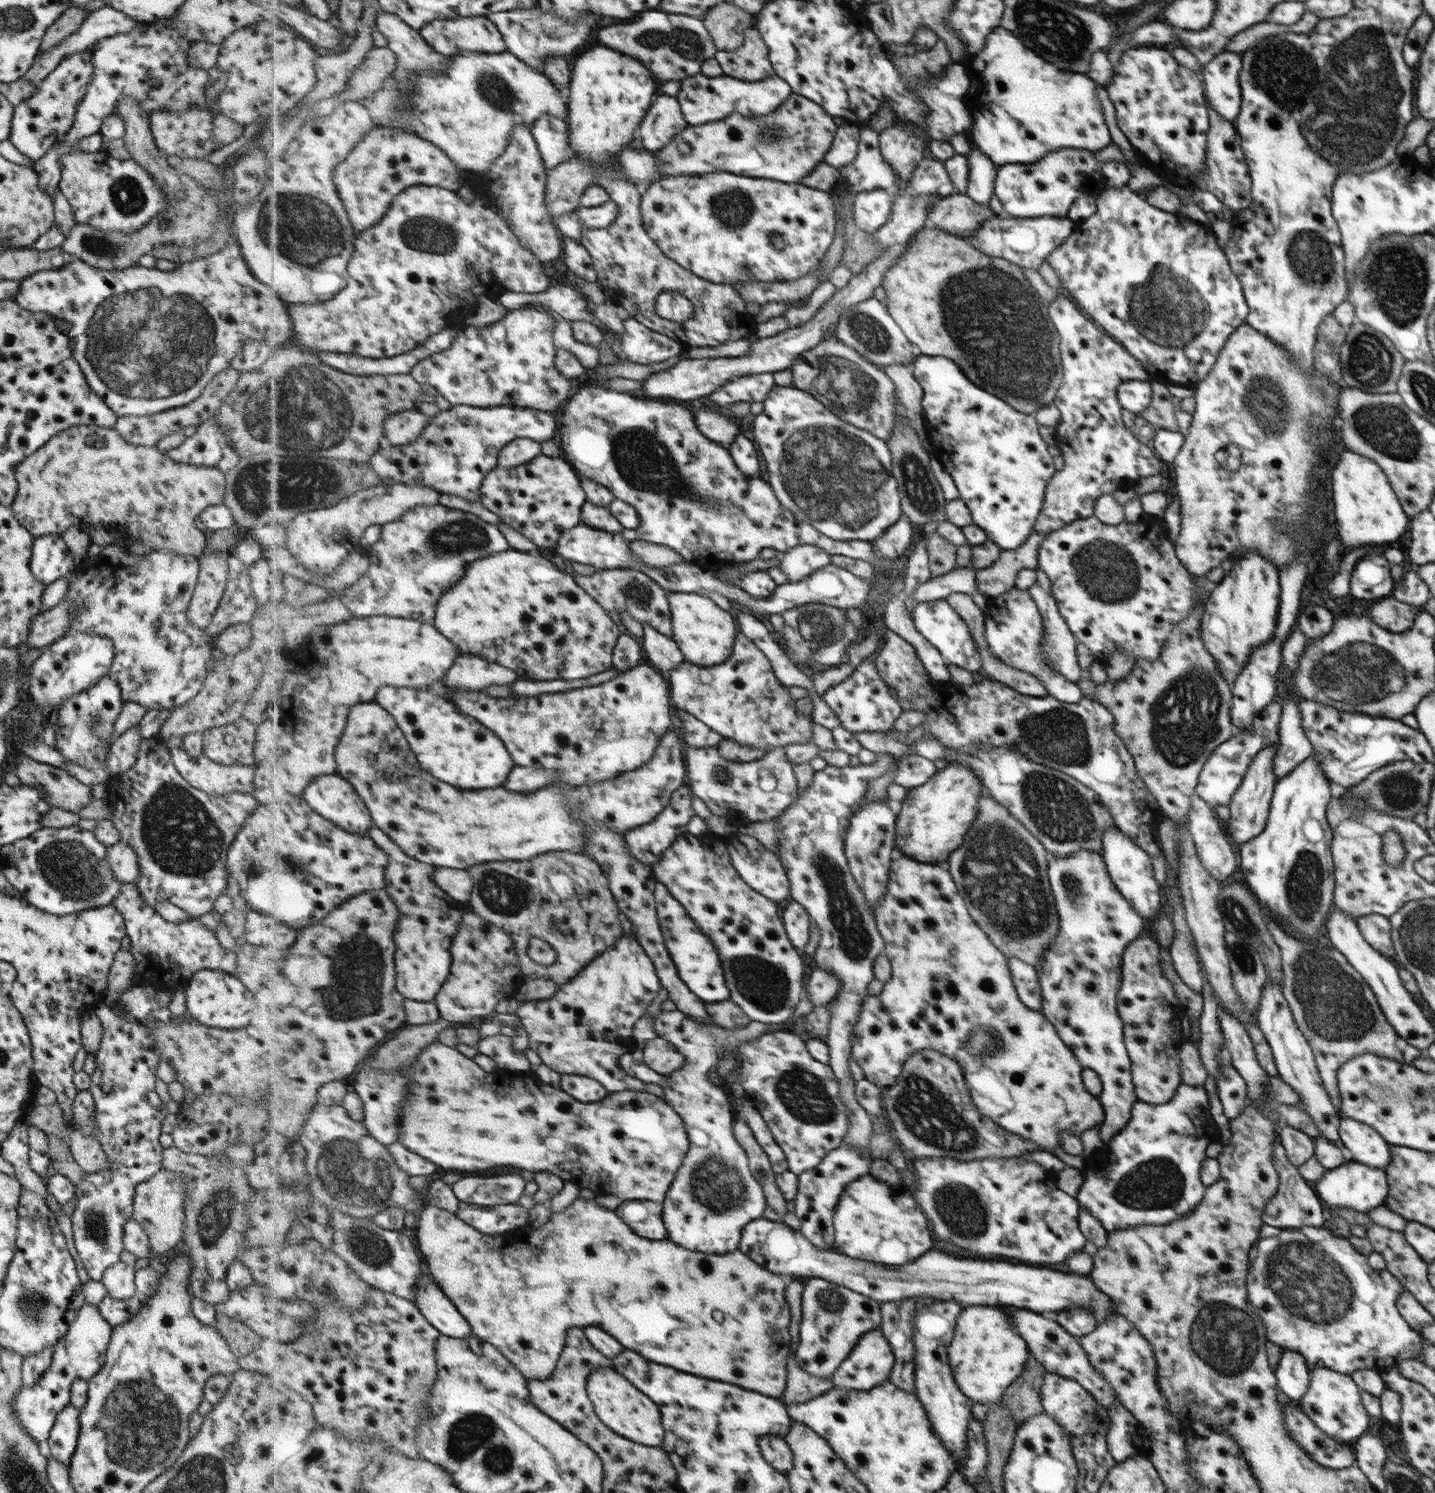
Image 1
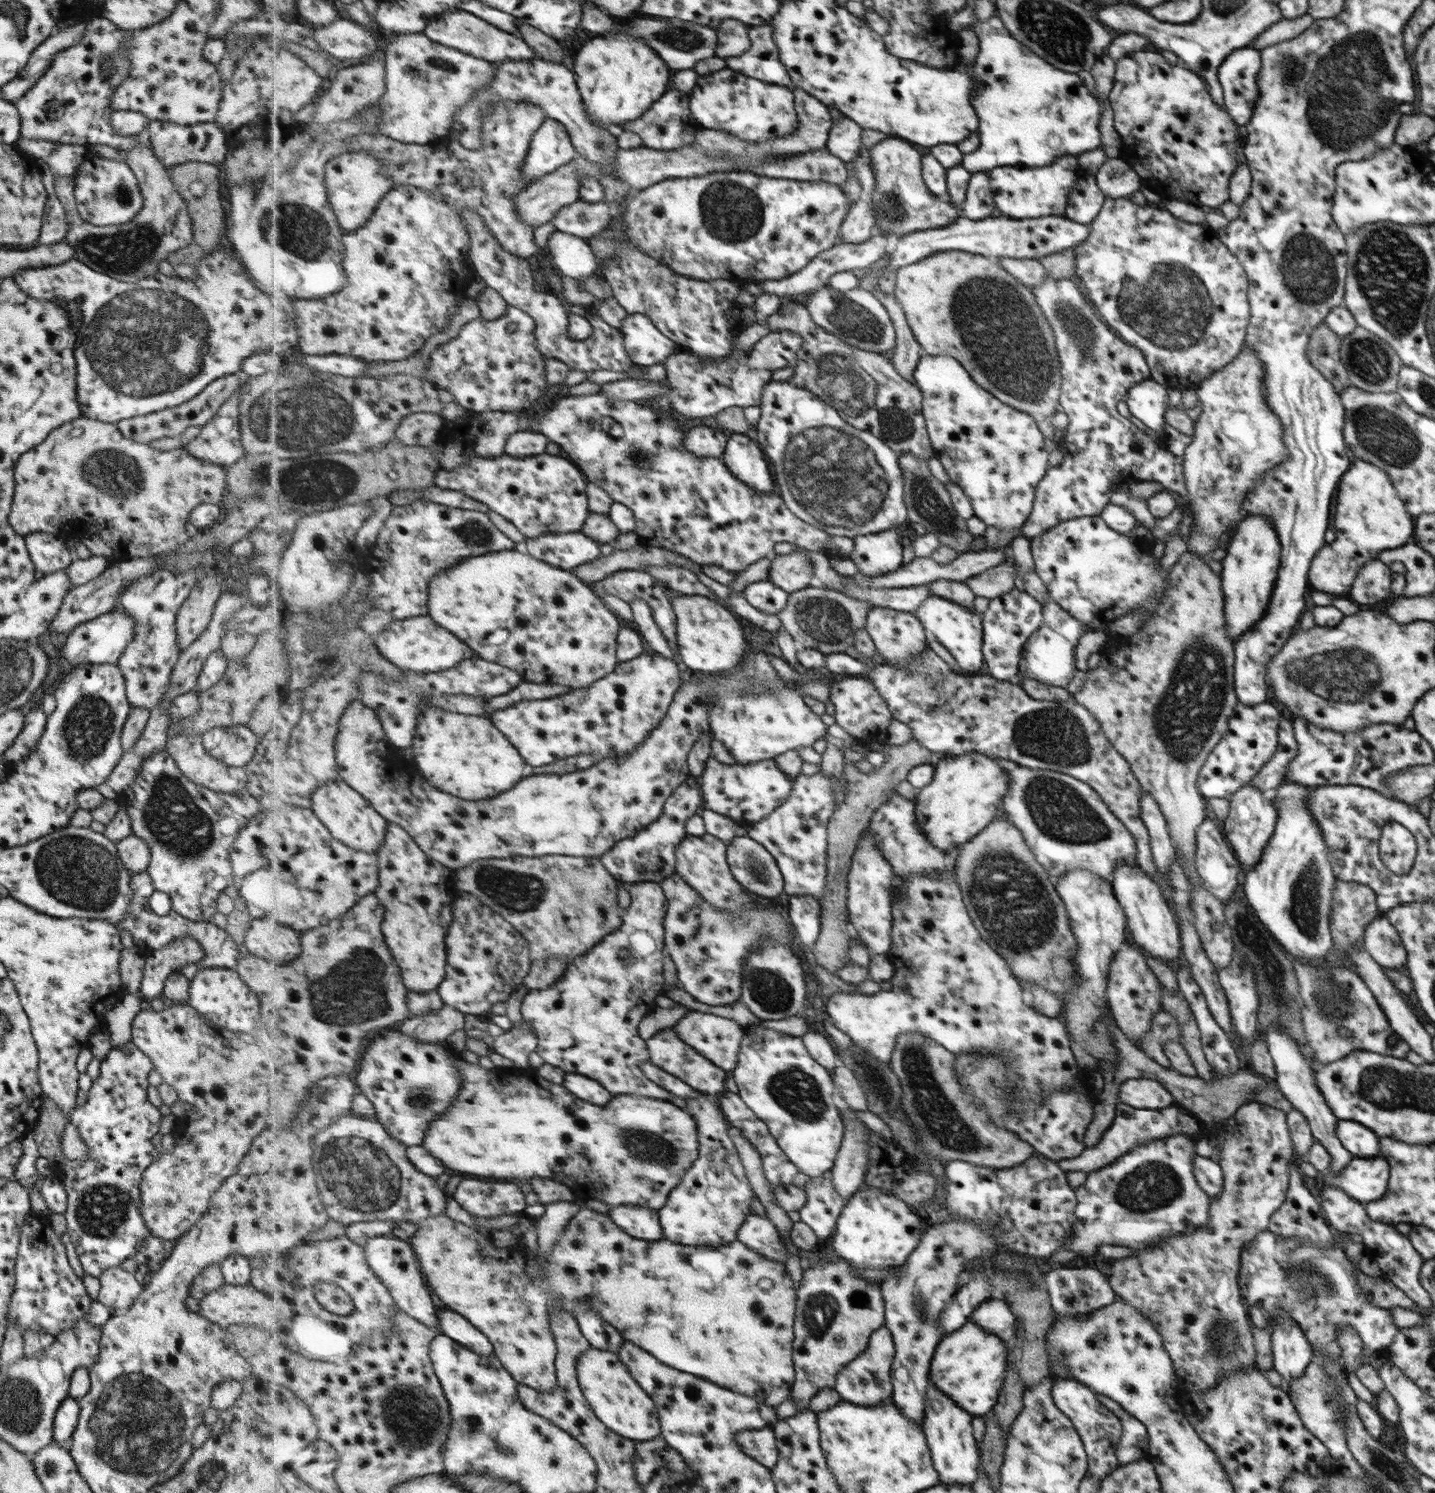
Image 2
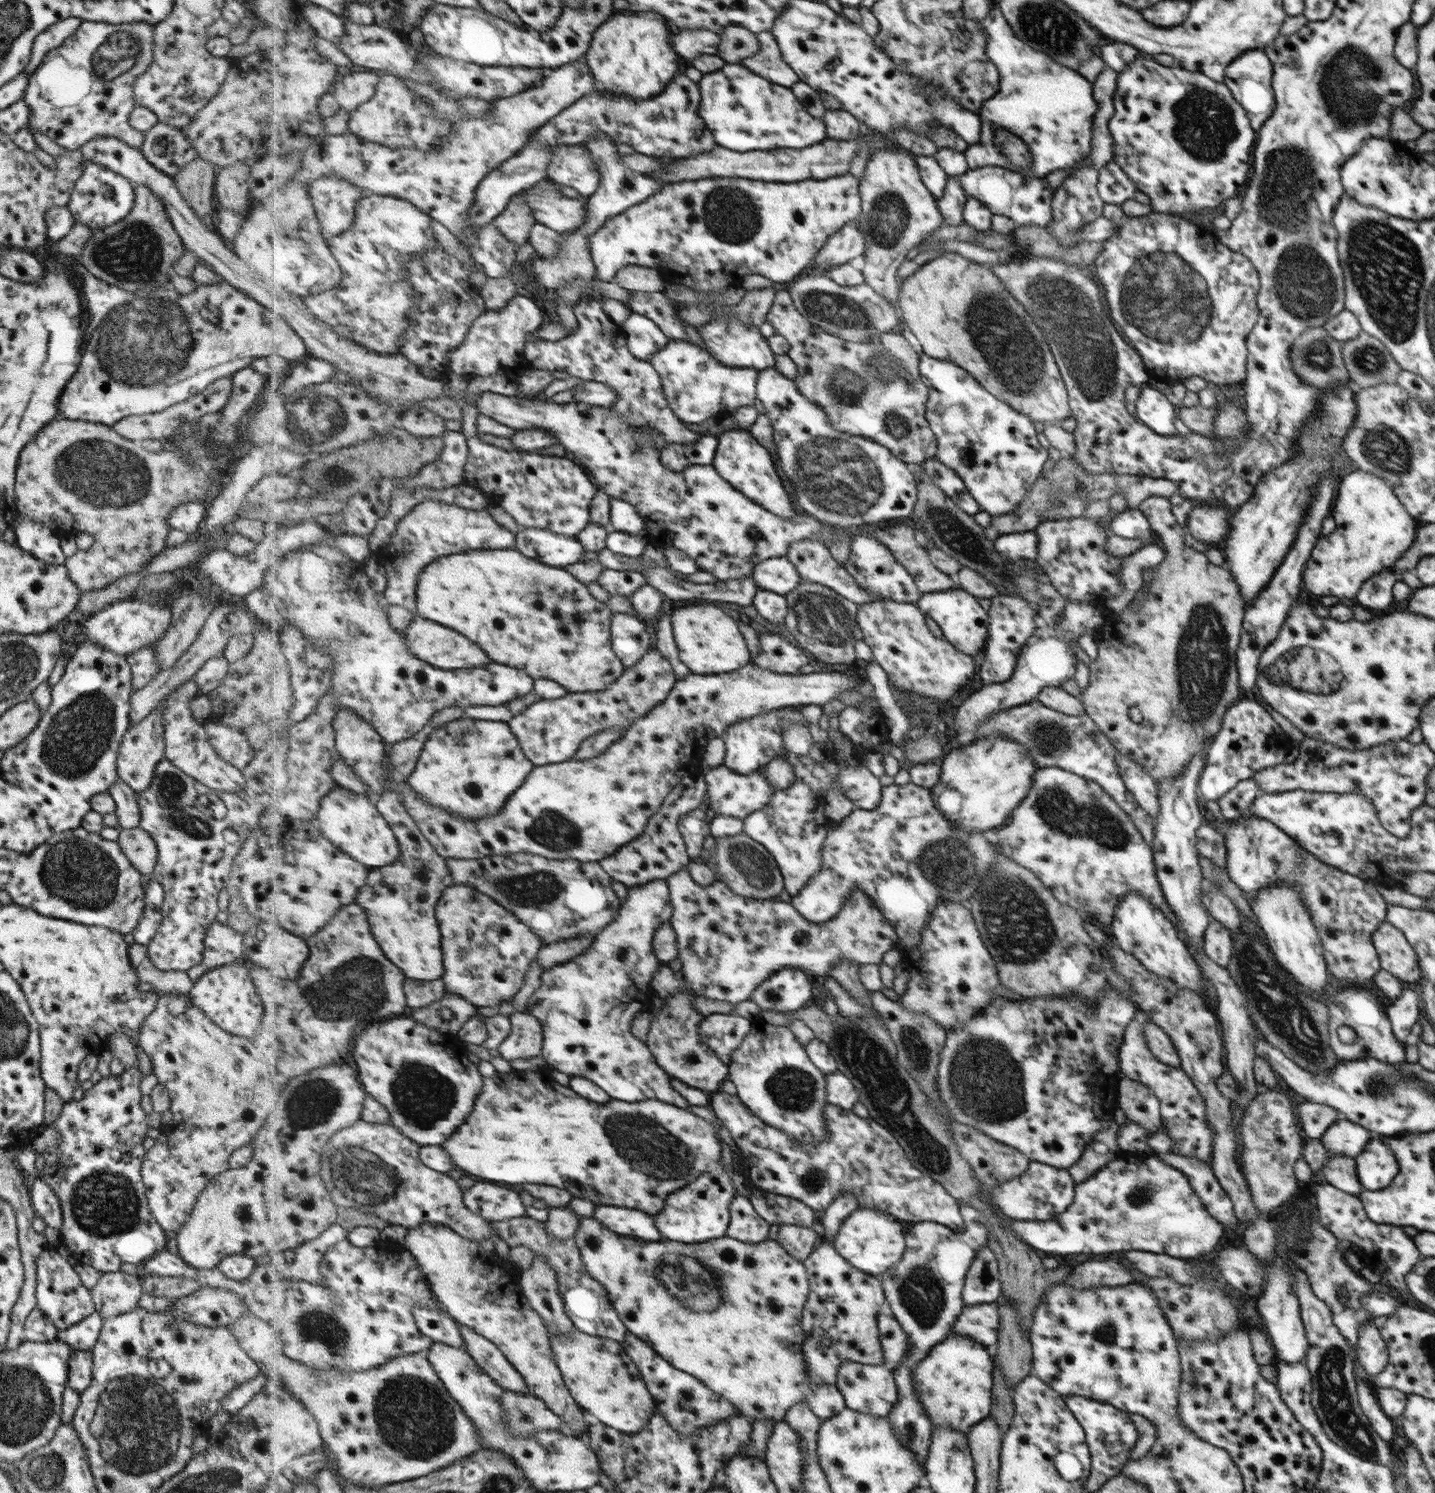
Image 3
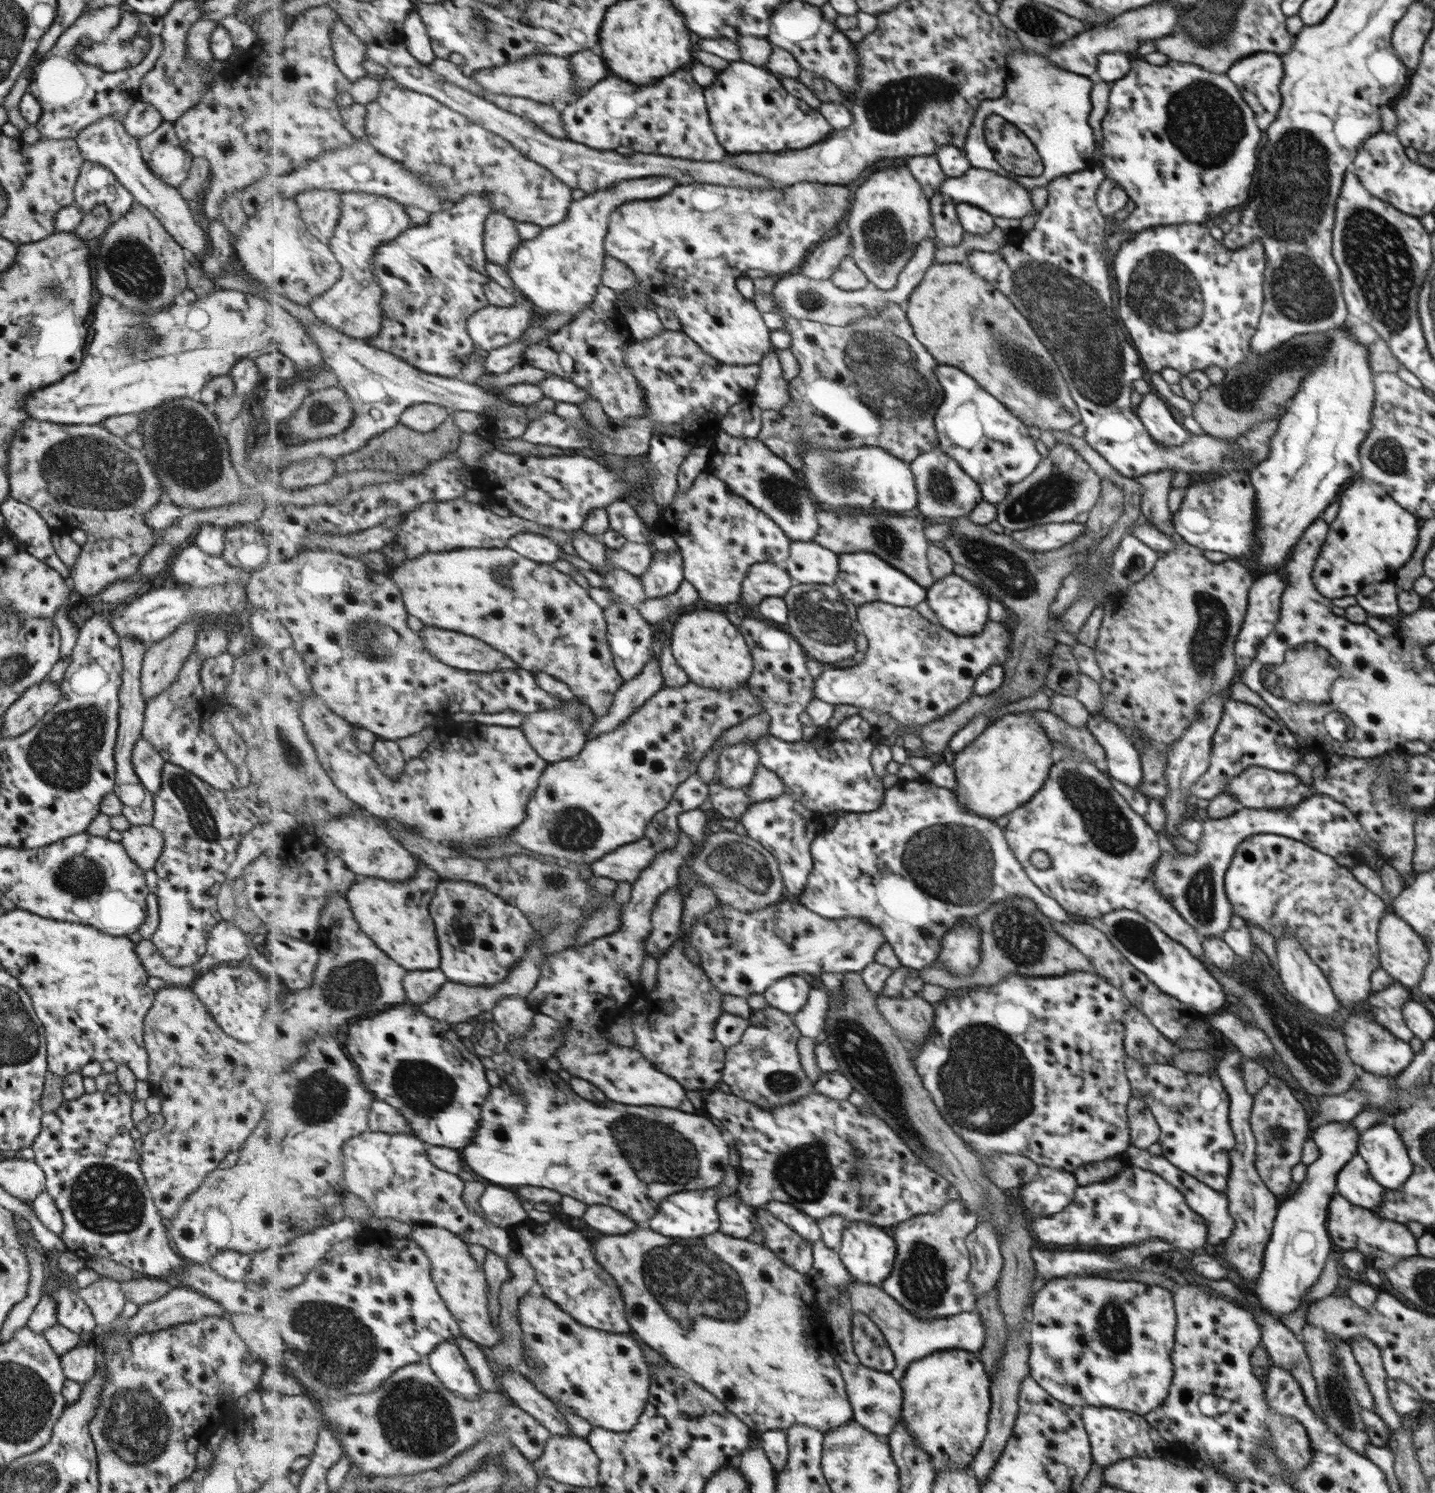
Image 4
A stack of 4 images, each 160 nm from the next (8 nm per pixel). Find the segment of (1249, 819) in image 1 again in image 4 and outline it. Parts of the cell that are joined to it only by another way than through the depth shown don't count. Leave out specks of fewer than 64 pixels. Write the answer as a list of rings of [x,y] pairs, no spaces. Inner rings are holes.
[[[1254,834],[1249,836],[1244,842],[1235,848],[1235,854],[1232,856],[1232,862],[1227,868],[1224,875],[1224,893],[1231,905],[1232,912],[1244,919],[1246,924],[1254,924],[1259,926],[1261,930],[1265,930],[1269,936],[1273,936],[1274,941],[1279,940],[1282,936],[1292,936],[1303,948],[1305,952],[1309,952],[1309,960],[1320,968],[1321,972],[1325,972],[1325,976],[1329,976],[1329,986],[1332,988],[1333,995],[1337,1000],[1349,1010],[1349,1013],[1357,1013],[1363,1006],[1361,1003],[1371,995],[1371,976],[1372,972],[1379,969],[1377,964],[1377,946],[1375,946],[1375,932],[1379,930],[1379,922],[1387,910],[1386,904],[1379,900],[1373,892],[1369,892],[1367,888],[1363,888],[1351,874],[1347,867],[1336,862],[1334,858],[1327,856],[1325,853],[1319,852],[1309,845],[1303,844],[1298,840],[1293,840],[1286,836],[1277,834]]]

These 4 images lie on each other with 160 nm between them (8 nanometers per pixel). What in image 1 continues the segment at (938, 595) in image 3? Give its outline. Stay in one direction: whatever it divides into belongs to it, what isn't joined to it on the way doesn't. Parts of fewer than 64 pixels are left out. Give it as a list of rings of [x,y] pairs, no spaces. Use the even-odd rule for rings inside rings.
[[[937,599],[931,602],[921,602],[913,609],[912,617],[919,632],[933,643],[933,647],[939,652],[946,665],[955,665],[970,673],[979,670],[979,654],[977,654],[976,642],[968,625],[948,604],[945,599]]]

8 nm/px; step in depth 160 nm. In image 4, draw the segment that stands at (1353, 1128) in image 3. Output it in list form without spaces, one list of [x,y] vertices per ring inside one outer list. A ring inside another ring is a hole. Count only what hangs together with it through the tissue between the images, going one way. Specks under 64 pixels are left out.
[[[1348,1123],[1319,1125],[1311,1137],[1317,1146],[1318,1157],[1306,1165],[1305,1178],[1296,1185],[1292,1195],[1276,1207],[1271,1238],[1262,1259],[1262,1270],[1254,1283],[1260,1305],[1278,1321],[1281,1316],[1293,1312],[1299,1306],[1302,1296],[1317,1282],[1327,1254],[1334,1250],[1327,1229],[1329,1204],[1336,1190],[1336,1175],[1355,1154],[1359,1139],[1359,1132]]]

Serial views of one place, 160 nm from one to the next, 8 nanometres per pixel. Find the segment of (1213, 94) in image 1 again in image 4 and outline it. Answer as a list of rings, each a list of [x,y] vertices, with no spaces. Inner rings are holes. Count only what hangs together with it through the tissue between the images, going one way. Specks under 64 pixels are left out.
[[[1257,53],[1244,56],[1225,72],[1233,84],[1240,90],[1240,95],[1245,98],[1248,107],[1252,110],[1256,124],[1261,129],[1266,129],[1276,117],[1280,108],[1281,98],[1279,84],[1283,78],[1283,70],[1279,55],[1274,53]]]

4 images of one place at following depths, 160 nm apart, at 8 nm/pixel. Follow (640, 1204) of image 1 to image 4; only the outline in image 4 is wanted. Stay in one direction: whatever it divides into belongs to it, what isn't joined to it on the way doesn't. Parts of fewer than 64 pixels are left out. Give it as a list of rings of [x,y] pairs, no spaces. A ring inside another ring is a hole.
[[[589,1205],[582,1218],[588,1226],[607,1235],[624,1235],[641,1225],[607,1205]]]

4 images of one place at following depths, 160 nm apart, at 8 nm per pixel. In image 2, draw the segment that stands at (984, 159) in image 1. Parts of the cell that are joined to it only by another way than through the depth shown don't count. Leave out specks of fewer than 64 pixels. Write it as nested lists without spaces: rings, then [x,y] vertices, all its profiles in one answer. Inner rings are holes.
[[[985,171],[971,173],[967,194],[959,206],[961,216],[969,220],[988,218],[995,202],[991,202],[992,192],[989,190],[989,174]]]

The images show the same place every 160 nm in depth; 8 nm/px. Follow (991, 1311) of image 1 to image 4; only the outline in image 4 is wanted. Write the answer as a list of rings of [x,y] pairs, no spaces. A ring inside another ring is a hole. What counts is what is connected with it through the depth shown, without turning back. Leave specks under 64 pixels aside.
[[[951,1348],[935,1351],[932,1355],[912,1362],[905,1373],[903,1387],[902,1420],[920,1447],[932,1456],[933,1473],[941,1473],[946,1466],[969,1469],[970,1462],[978,1454],[987,1435],[991,1413],[991,1380],[983,1362],[966,1350]]]

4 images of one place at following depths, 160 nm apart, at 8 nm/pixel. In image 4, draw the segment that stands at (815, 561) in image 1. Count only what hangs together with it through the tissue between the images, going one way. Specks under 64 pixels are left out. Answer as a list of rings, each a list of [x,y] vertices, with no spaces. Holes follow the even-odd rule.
[[[757,563],[749,569],[745,578],[741,599],[749,606],[759,606],[769,597],[784,598],[794,585],[784,565]]]

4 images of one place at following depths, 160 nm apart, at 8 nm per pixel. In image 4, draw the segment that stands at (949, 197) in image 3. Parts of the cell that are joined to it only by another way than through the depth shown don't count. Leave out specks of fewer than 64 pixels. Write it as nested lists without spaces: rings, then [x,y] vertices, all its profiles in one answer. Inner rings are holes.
[[[935,193],[931,199],[933,217],[933,237],[938,247],[957,246],[964,229],[956,217],[956,204],[950,198]]]

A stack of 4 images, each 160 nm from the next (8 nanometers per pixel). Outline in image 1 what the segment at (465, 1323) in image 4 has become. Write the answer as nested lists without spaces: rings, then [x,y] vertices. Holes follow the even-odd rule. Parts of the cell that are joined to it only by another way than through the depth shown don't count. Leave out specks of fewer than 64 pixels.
[[[577,1199],[565,1212],[551,1215],[551,1220],[539,1228],[521,1227],[503,1234],[491,1235],[477,1230],[473,1225],[461,1220],[456,1213],[449,1212],[438,1206],[427,1206],[422,1210],[415,1234],[417,1247],[423,1256],[426,1268],[433,1275],[433,1279],[444,1289],[445,1294],[460,1309],[461,1314],[472,1324],[475,1336],[496,1345],[501,1352],[524,1373],[527,1379],[549,1380],[556,1371],[558,1360],[566,1345],[568,1330],[573,1327],[584,1328],[595,1325],[604,1328],[613,1335],[625,1348],[641,1352],[649,1356],[649,1360],[657,1360],[657,1364],[665,1364],[671,1368],[681,1368],[683,1372],[693,1372],[697,1376],[709,1376],[713,1380],[731,1382],[743,1388],[753,1389],[764,1393],[765,1396],[782,1399],[788,1385],[788,1356],[792,1353],[791,1343],[791,1308],[785,1298],[785,1286],[788,1279],[779,1274],[769,1272],[767,1267],[754,1261],[740,1248],[736,1251],[720,1255],[694,1251],[677,1244],[671,1239],[651,1240],[649,1237],[639,1236],[616,1213],[609,1210],[593,1199]]]

